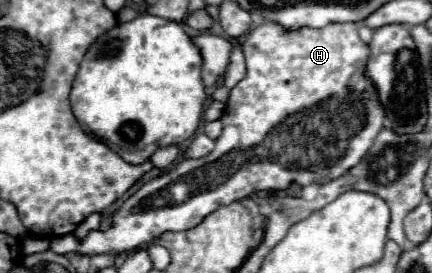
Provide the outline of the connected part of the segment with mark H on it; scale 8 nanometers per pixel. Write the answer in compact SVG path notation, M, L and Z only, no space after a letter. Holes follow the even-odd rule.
M264 22L248 34L246 46L242 44L242 48L248 74L230 92L226 102L226 116L220 118L224 128L216 140L214 150L198 160L182 160L172 170L142 184L114 212L106 230L90 230L86 238L80 240L76 250L78 254L92 256L130 252L142 244L152 244L166 230L178 232L194 228L218 206L242 200L258 190L286 190L290 184L326 184L346 174L364 158L374 138L382 130L384 108L378 102L374 84L364 74L370 48L360 40L356 24L328 24L324 28L294 30L276 22ZM180 186L184 188L184 196L176 194Z

